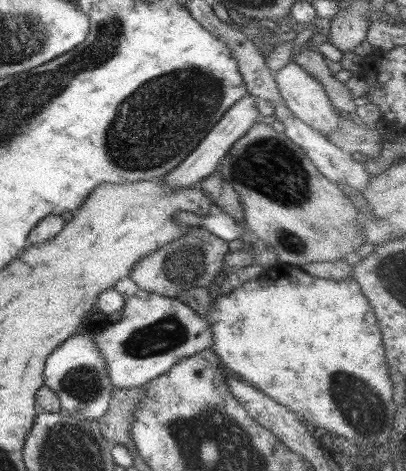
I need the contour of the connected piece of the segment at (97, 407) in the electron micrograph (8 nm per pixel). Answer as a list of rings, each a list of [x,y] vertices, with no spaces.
[[[75,333],[55,347],[44,362],[43,376],[44,385],[57,395],[61,413],[86,421],[96,420],[107,412],[114,386],[101,351],[87,333]]]

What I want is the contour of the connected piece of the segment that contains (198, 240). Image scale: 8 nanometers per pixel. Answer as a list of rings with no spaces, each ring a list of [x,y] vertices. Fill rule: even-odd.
[[[190,226],[187,234],[142,258],[130,269],[128,276],[145,293],[176,298],[181,291],[190,288],[205,288],[213,284],[223,268],[223,256],[228,252],[228,240],[221,240],[200,226]]]

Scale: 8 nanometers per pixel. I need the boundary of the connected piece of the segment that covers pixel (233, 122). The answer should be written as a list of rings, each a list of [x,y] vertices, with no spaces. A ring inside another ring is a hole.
[[[245,93],[239,100],[236,100],[229,109],[227,109],[219,120],[213,125],[213,128],[200,140],[195,148],[187,157],[185,157],[179,166],[167,172],[162,181],[168,189],[182,189],[196,184],[200,178],[205,178],[216,172],[219,160],[225,156],[229,148],[241,138],[253,124],[258,122],[261,115],[256,107],[256,102],[252,94]]]

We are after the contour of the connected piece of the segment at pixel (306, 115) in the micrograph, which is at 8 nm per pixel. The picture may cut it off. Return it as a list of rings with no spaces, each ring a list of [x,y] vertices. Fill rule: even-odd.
[[[290,60],[283,68],[273,73],[273,78],[285,106],[295,118],[320,132],[324,137],[338,129],[338,122],[342,114],[334,111],[334,106],[327,98],[323,87],[307,75],[294,61]]]

